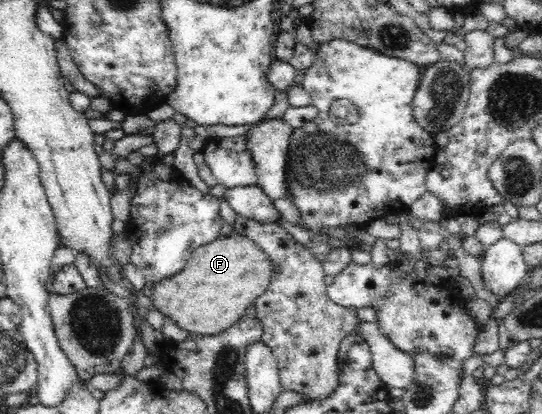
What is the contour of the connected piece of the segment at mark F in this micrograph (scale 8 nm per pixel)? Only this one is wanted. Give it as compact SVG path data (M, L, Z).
M233 232L196 248L184 269L152 287L152 305L190 334L211 336L234 325L244 317L246 308L266 293L273 263L249 237Z

